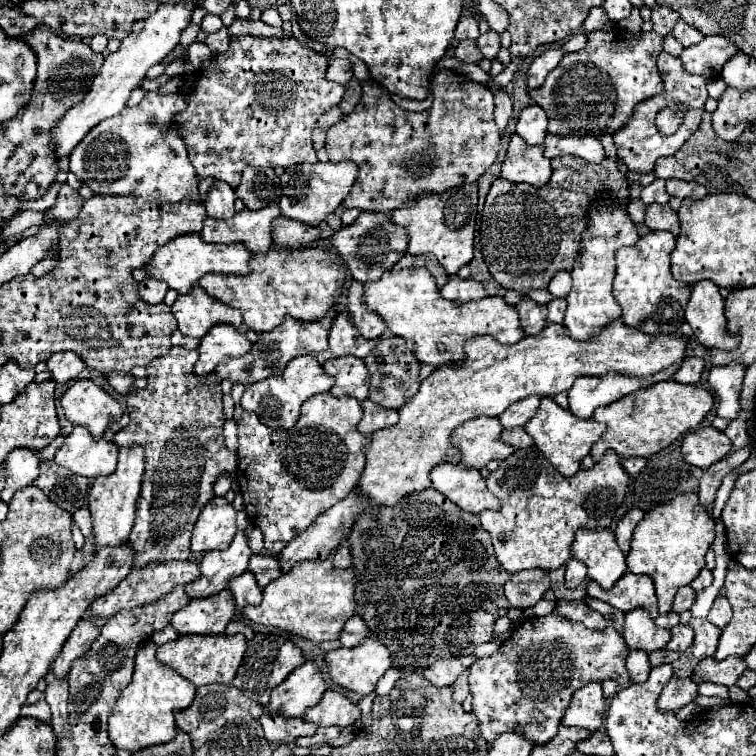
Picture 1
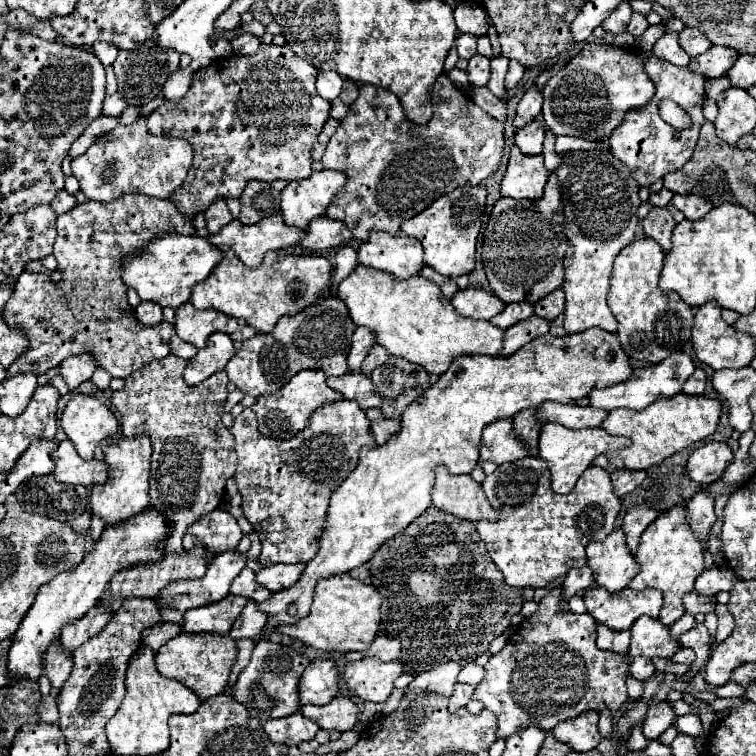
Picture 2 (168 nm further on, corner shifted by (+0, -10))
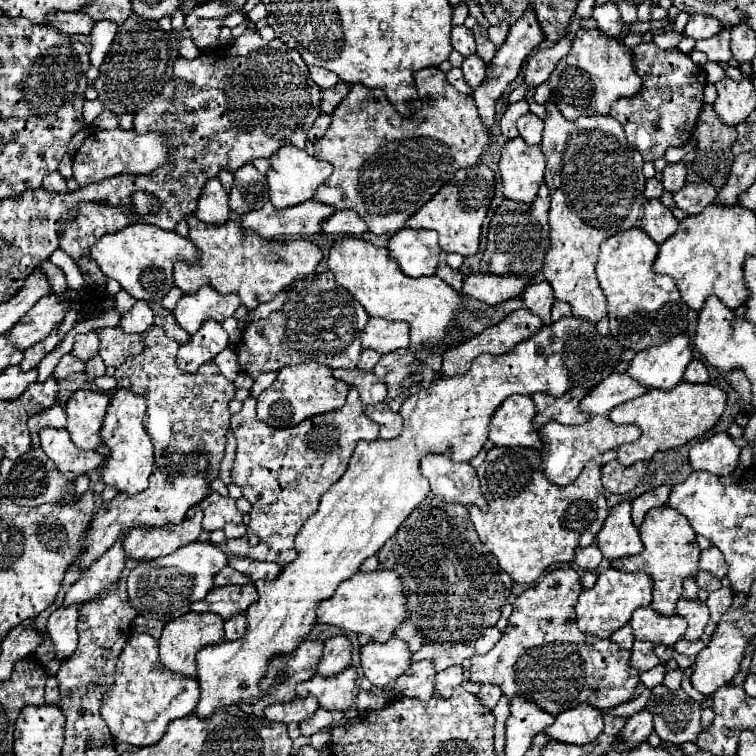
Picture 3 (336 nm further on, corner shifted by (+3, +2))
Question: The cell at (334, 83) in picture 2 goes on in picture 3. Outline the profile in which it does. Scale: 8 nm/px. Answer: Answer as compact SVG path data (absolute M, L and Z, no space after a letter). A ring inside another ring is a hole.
M310 68L310 78L322 88L322 90L326 90L326 88L332 88L336 82L338 82L338 76L334 76L334 72L328 72L326 68Z

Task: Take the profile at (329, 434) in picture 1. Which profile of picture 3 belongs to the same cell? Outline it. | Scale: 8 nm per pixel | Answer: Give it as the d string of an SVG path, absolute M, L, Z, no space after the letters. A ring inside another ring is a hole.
M350 386L348 400L342 408L284 430L262 424L256 416L254 400L254 396L248 396L242 410L230 420L230 428L238 440L232 482L242 488L244 498L252 502L252 510L246 534L236 540L226 540L226 546L236 556L250 556L284 566L296 558L294 536L318 510L322 494L344 474L356 442L378 438L378 424L364 414L364 404L354 386ZM250 536L258 536L256 546L250 546Z

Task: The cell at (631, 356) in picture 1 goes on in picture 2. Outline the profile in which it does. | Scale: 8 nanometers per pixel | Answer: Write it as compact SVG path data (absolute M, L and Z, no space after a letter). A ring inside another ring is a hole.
M589 328L585 332L567 334L563 338L553 338L551 334L545 334L527 342L513 356L507 358L459 356L457 360L453 360L449 370L441 374L439 380L431 388L427 388L421 398L417 398L405 408L401 418L401 430L397 432L397 436L391 436L387 444L361 450L357 468L331 496L325 530L319 540L319 550L315 558L307 562L307 568L295 586L275 592L269 600L259 604L259 608L269 616L265 628L273 630L277 624L293 624L295 620L307 616L313 600L313 590L319 578L345 574L351 568L365 564L385 540L403 532L417 516L421 516L421 512L425 512L431 506L431 490L437 464L445 464L451 474L471 474L479 460L481 432L487 424L497 422L501 418L513 418L517 412L533 408L545 400L571 404L573 400L585 398L595 386L605 388L623 382L625 378L629 380L629 376L633 376L633 366L629 362L629 356L625 356L617 334L605 332L601 328Z

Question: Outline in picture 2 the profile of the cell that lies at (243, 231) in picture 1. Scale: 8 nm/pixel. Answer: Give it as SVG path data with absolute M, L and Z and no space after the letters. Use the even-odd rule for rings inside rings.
M275 214L275 216L267 216L265 220L261 220L261 222L253 224L253 226L245 226L245 224L241 224L239 220L231 220L221 232L211 234L207 240L209 240L213 246L229 246L229 248L241 258L243 264L247 264L247 266L259 266L259 264L261 264L261 258L265 258L267 252L293 246L293 244L297 244L301 238L303 238L303 230L293 228L293 226L287 226L287 224L283 222L283 216L281 216L281 214Z

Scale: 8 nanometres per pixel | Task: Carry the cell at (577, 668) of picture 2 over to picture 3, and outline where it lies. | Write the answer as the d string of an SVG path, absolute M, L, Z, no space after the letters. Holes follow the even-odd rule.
M558 568L554 572L548 572L544 578L538 580L534 588L528 588L522 592L516 602L512 604L514 610L508 618L508 626L502 632L500 642L488 652L488 654L474 654L470 658L470 680L472 682L492 682L502 688L504 696L514 698L522 696L540 708L546 708L552 716L578 706L580 702L586 702L594 706L596 710L608 710L612 706L618 706L626 702L636 686L638 686L638 670L630 666L630 652L622 650L612 640L602 640L598 636L582 634L576 628L576 612L574 606L578 602L578 596L584 588L580 586L580 574L570 568Z

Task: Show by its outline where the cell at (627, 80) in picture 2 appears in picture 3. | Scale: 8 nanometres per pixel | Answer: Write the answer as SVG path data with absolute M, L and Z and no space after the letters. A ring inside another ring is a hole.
M578 30L570 54L566 54L554 72L550 74L550 98L566 120L580 116L608 114L610 106L618 98L628 98L640 92L642 80L632 66L632 54L626 52L624 44L614 38L606 38L600 30Z

